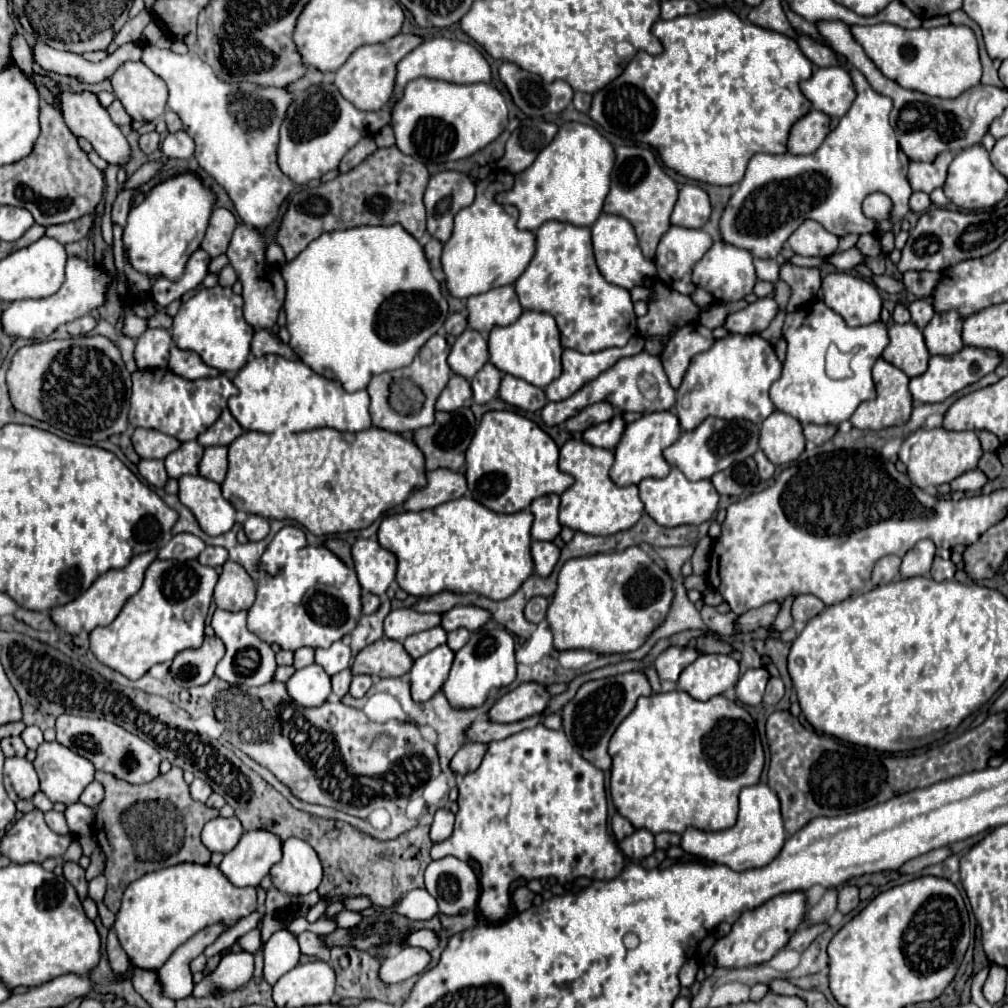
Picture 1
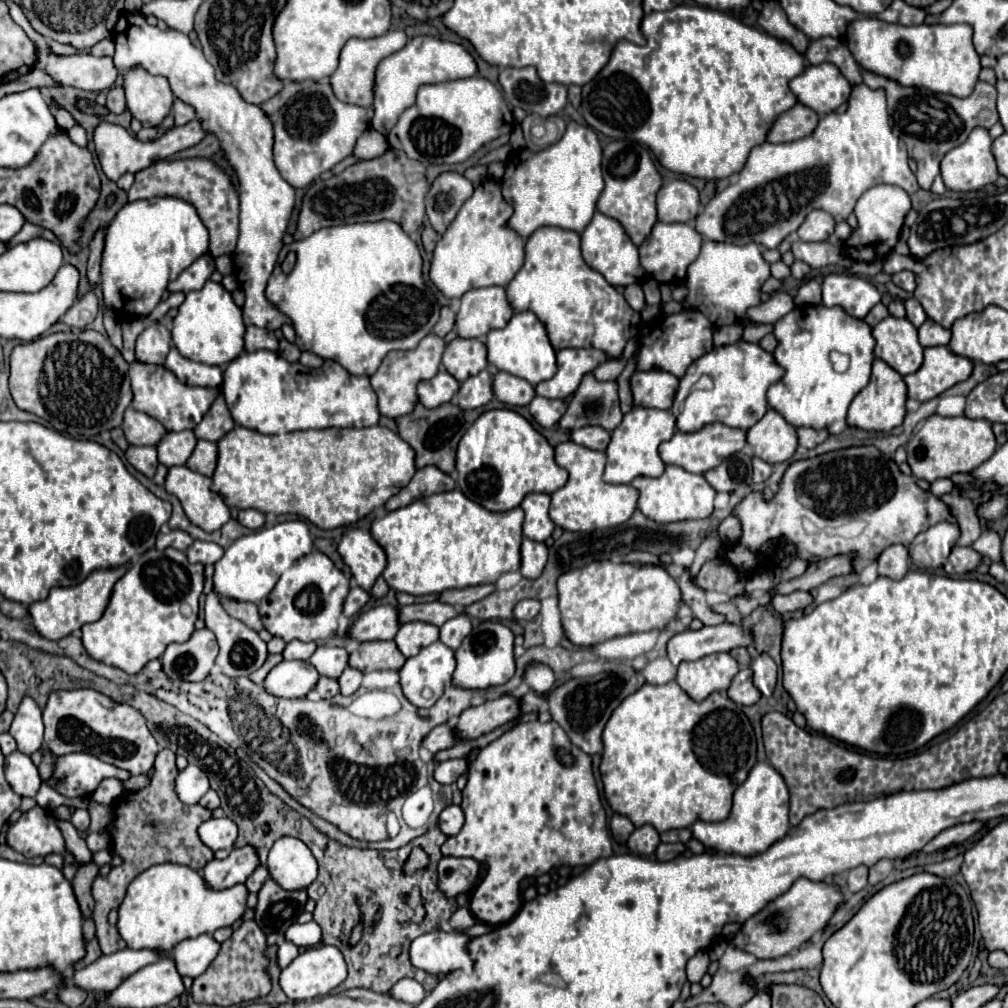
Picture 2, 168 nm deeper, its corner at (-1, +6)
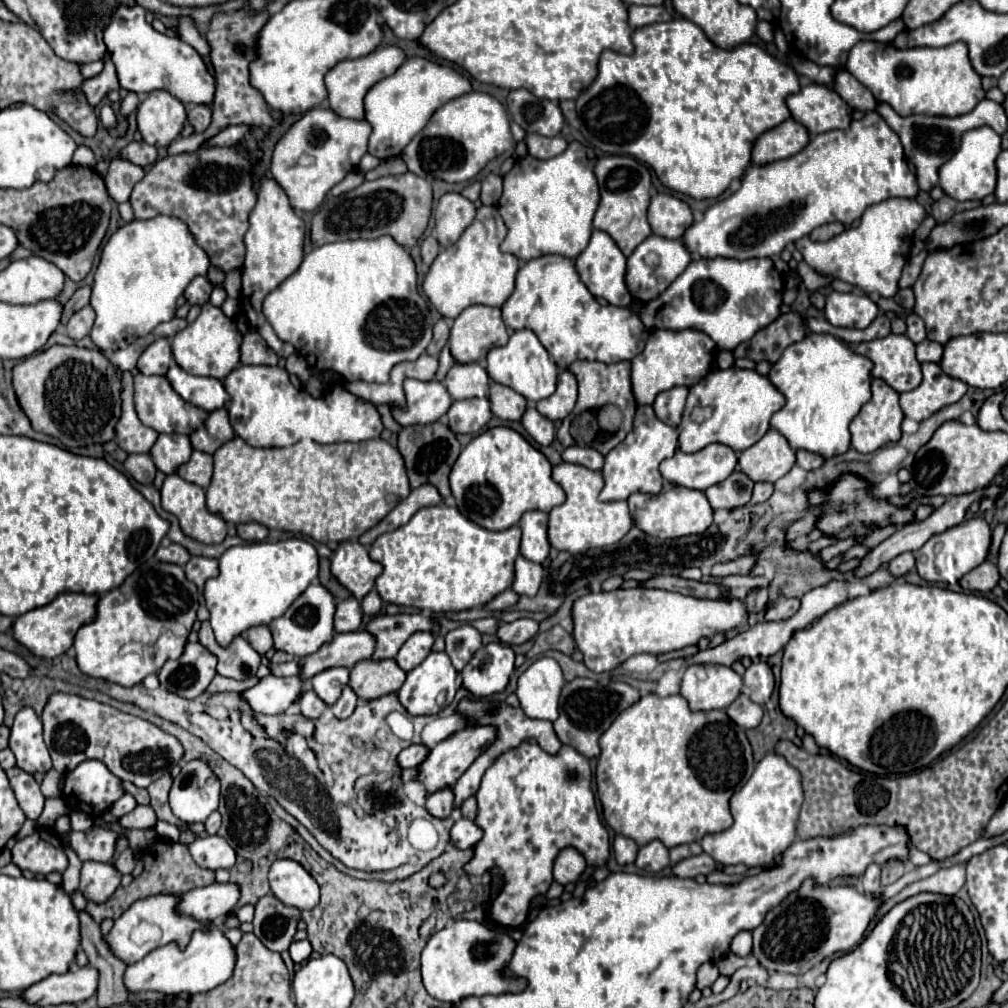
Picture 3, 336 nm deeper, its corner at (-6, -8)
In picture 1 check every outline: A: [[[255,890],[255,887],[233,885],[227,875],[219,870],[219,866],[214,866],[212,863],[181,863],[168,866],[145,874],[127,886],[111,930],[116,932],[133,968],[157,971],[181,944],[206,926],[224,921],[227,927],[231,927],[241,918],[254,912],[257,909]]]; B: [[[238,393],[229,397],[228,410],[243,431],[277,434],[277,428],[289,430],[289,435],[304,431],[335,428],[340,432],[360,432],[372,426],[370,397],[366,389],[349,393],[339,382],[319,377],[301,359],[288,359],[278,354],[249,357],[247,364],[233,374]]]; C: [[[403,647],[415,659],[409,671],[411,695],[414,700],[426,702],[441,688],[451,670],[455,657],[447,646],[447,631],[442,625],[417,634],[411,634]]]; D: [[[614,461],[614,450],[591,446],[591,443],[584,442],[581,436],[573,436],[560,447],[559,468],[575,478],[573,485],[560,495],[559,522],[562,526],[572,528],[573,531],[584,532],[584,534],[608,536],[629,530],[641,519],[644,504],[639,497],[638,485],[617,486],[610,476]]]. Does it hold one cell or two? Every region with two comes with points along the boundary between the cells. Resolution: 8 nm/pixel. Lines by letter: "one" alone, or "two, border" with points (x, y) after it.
A: one
B: one
C: two, border (446, 643), (437, 645), (415, 660)
D: one

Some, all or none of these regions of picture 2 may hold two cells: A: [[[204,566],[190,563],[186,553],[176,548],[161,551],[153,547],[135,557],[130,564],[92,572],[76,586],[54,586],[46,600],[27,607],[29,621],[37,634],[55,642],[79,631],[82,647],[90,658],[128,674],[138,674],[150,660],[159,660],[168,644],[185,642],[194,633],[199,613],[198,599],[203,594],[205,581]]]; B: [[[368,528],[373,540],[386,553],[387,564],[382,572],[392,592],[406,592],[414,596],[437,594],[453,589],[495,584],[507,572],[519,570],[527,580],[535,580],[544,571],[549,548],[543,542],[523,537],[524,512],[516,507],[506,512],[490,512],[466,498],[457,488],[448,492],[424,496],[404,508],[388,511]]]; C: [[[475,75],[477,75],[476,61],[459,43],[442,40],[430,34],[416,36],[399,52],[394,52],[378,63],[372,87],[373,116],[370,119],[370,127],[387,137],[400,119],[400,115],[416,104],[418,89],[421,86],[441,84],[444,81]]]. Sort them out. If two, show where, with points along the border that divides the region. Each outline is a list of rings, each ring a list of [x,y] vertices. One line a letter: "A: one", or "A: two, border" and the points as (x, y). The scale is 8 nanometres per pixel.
A: two, border (129, 564), (112, 585), (111, 593), (101, 615), (94, 621), (86, 623), (80, 631)
B: two, border (523, 537), (519, 546), (519, 569)
C: one

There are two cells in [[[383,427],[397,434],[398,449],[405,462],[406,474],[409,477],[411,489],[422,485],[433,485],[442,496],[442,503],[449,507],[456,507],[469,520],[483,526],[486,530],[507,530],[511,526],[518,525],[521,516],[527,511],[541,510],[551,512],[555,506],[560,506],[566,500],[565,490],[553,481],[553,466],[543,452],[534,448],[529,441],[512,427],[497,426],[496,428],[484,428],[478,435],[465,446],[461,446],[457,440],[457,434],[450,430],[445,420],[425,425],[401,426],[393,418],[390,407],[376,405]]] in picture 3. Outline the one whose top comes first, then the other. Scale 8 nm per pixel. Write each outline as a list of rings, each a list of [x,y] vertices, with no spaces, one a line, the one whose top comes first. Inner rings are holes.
[[[376,405],[383,427],[397,434],[398,449],[405,462],[406,474],[409,477],[411,489],[419,488],[422,485],[433,485],[442,496],[442,503],[449,507],[454,507],[456,501],[451,493],[449,476],[462,451],[462,446],[457,440],[457,434],[450,430],[445,420],[425,425],[401,426],[393,418],[390,407],[386,405]]]
[[[497,426],[484,428],[478,435],[462,448],[459,457],[451,470],[450,489],[456,501],[455,507],[469,520],[483,526],[486,530],[507,530],[518,525],[521,516],[527,511],[541,510],[551,512],[555,506],[560,506],[566,500],[565,490],[553,481],[553,466],[543,452],[534,448],[529,441],[512,427]]]

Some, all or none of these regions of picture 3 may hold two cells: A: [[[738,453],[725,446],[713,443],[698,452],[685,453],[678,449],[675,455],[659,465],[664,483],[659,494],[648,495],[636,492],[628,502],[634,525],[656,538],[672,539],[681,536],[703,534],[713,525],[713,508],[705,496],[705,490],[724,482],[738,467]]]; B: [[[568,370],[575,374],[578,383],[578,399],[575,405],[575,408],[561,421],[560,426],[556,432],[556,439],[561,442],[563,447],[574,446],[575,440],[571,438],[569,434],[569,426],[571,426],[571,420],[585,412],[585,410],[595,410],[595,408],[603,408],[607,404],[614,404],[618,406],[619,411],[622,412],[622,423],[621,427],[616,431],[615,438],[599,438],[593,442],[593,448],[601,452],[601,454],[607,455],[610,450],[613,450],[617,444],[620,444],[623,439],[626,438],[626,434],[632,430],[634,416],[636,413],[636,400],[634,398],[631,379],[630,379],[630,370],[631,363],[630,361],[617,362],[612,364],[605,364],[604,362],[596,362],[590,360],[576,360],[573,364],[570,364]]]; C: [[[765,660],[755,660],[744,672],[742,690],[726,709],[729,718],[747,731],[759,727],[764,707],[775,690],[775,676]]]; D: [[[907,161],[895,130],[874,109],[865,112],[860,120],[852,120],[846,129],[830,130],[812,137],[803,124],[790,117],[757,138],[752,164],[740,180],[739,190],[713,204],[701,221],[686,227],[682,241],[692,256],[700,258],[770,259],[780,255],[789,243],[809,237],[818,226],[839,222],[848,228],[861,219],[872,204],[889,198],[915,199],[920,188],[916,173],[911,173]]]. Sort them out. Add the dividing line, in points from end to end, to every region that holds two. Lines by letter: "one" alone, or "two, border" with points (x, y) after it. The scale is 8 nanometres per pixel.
A: two, border (664, 481), (684, 487), (703, 491)
B: one
C: two, border (744, 689), (753, 701), (763, 707)
D: two, border (810, 137), (800, 150), (788, 157), (776, 159), (769, 163), (752, 163)

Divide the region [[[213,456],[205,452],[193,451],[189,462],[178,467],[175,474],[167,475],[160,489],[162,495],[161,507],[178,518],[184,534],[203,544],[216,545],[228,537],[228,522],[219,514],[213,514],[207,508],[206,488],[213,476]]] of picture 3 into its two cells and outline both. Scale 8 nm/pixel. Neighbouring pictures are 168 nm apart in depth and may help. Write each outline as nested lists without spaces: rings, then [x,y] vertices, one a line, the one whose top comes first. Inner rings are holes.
[[[193,451],[189,462],[178,467],[176,474],[183,480],[197,484],[200,488],[206,489],[213,476],[213,456],[205,452]]]
[[[175,473],[167,475],[160,491],[162,495],[161,507],[178,518],[184,534],[187,534],[193,540],[208,545],[221,544],[221,542],[224,542],[225,537],[228,537],[229,523],[225,522],[219,514],[213,514],[207,508],[206,489],[183,480],[181,476]]]

